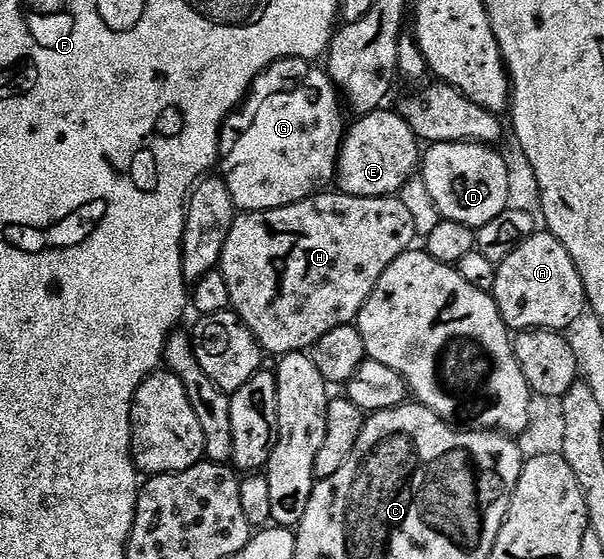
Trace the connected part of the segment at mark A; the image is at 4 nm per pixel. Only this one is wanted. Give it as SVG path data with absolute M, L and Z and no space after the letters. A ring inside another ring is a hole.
M539 232L532 235L528 240L524 240L524 244L516 247L504 261L497 263L497 268L498 276L492 297L498 303L498 311L511 331L556 330L565 332L570 324L575 323L582 314L587 313L586 289L582 283L580 272L568 252L568 248L560 242L555 234Z

